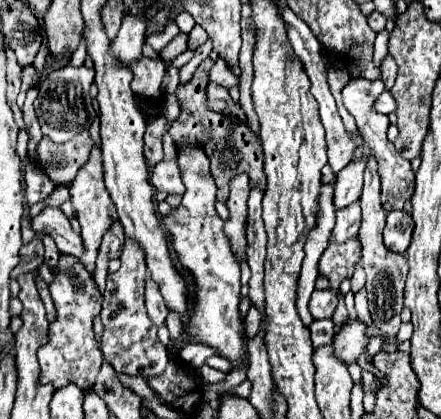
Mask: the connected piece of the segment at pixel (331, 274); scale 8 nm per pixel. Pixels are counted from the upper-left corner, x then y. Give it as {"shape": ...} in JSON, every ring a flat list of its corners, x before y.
{"shape":[[356,238,344,244,330,244,318,262,318,272,320,276,326,276,330,280,332,290,338,290,340,282,352,276,358,256,360,256,360,242]]}

